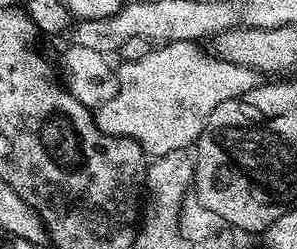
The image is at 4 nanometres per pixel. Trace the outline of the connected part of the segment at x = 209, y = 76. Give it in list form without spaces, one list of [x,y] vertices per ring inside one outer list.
[[[196,41],[165,43],[153,46],[152,51],[146,53],[146,57],[138,57],[138,61],[121,62],[116,73],[118,93],[114,93],[114,97],[110,97],[110,101],[106,101],[101,107],[95,108],[96,127],[107,135],[121,135],[133,139],[148,157],[191,148],[199,139],[215,107],[222,105],[222,101],[243,99],[245,93],[257,90],[262,83],[261,72],[246,65],[238,65],[234,61],[219,59],[216,54],[207,50],[204,52],[200,47],[203,46]]]

